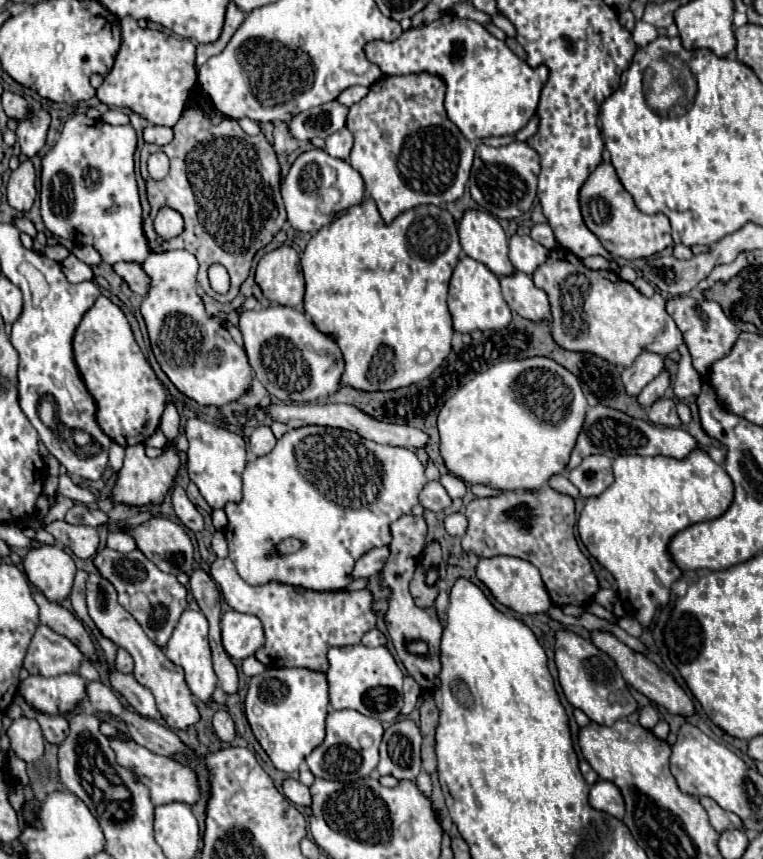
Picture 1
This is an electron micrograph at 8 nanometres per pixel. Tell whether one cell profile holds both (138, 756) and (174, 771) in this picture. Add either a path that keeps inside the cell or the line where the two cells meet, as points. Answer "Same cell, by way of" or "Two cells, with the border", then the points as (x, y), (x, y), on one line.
Same cell, by way of (154, 769)

